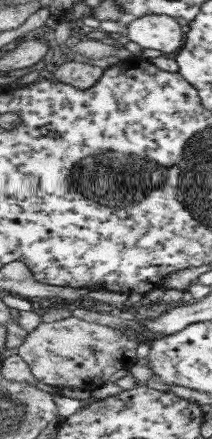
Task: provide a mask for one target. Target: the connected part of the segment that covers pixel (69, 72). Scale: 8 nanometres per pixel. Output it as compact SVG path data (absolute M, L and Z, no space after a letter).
M64 62L54 73L54 80L78 89L90 89L103 76L105 69L95 63Z

